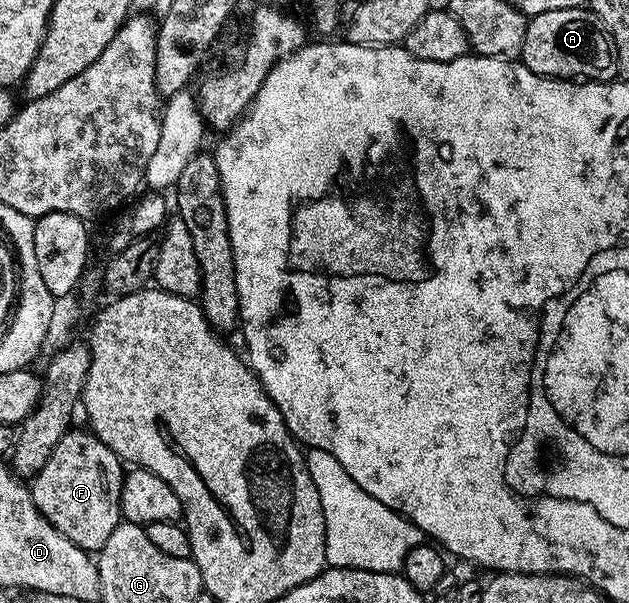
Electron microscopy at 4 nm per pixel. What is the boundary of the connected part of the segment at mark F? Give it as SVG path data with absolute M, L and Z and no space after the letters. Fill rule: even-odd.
M72 428L65 436L61 436L61 440L57 440L57 448L53 448L53 456L45 460L45 468L41 468L41 472L30 479L31 499L33 504L37 504L41 516L49 520L49 524L53 524L61 536L69 536L69 540L73 540L73 544L82 550L98 552L105 540L113 536L113 528L117 528L121 521L119 505L124 473L124 463L113 452L113 448L106 446L90 429Z

